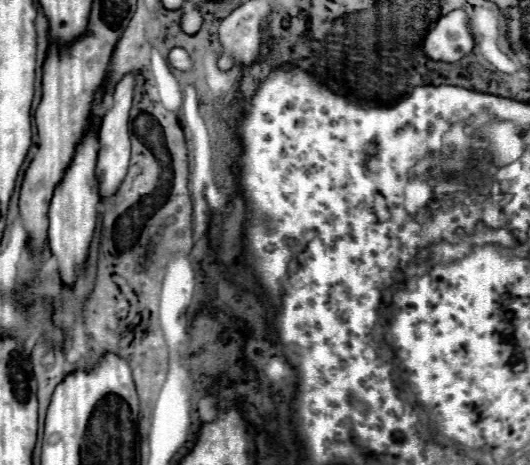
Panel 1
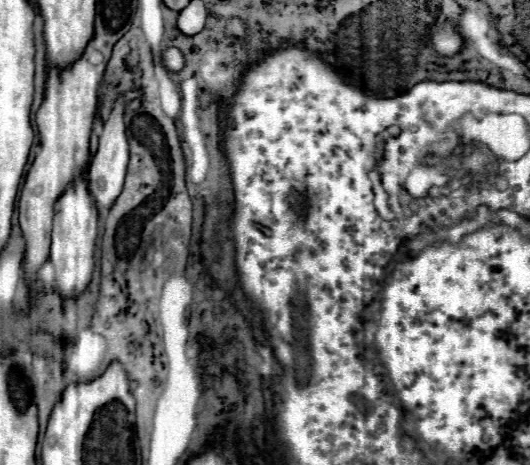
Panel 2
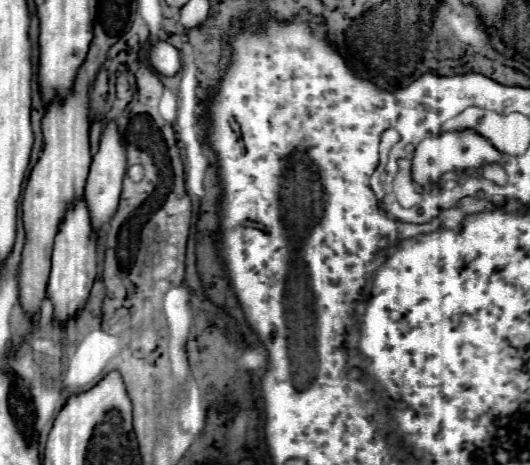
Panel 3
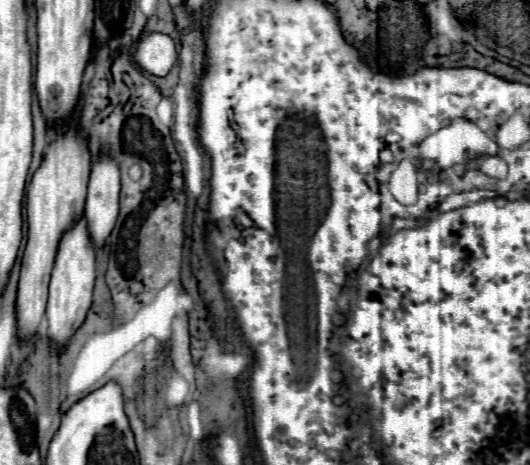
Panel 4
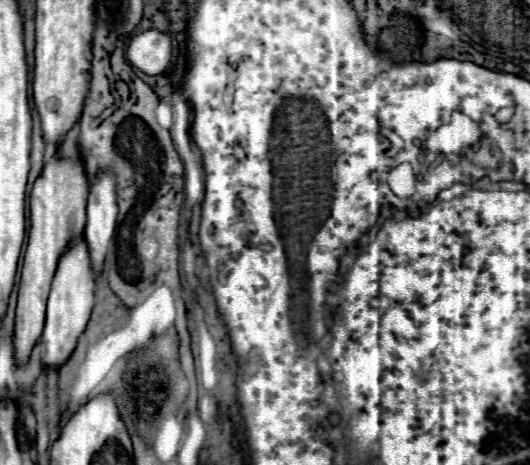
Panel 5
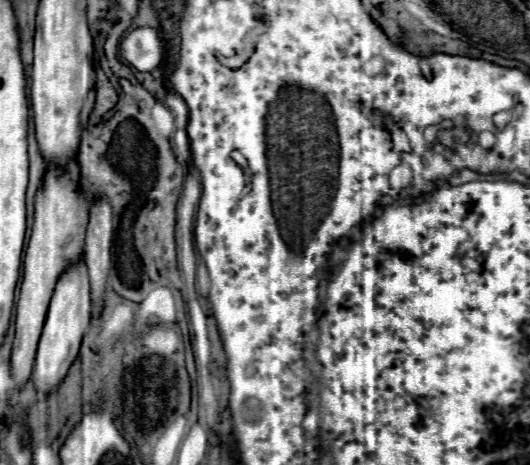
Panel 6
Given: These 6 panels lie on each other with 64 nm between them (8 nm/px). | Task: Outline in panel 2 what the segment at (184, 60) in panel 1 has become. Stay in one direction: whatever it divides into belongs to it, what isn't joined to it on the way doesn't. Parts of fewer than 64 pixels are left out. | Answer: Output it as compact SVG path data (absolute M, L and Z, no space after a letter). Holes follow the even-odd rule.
M166 48L162 52L162 66L168 70L168 72L178 72L184 68L184 56L178 48Z

